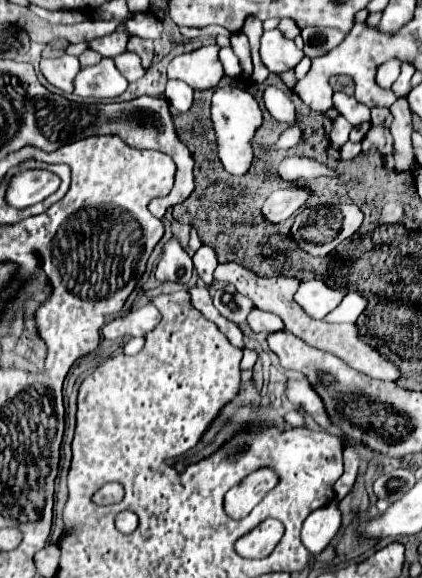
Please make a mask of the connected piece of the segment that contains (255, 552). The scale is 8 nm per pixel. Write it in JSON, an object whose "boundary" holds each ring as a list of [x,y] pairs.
{"boundary":[[[265,520],[255,530],[251,530],[247,536],[243,536],[235,550],[245,558],[265,558],[273,552],[273,548],[279,544],[283,536],[283,524],[279,520]]]}

